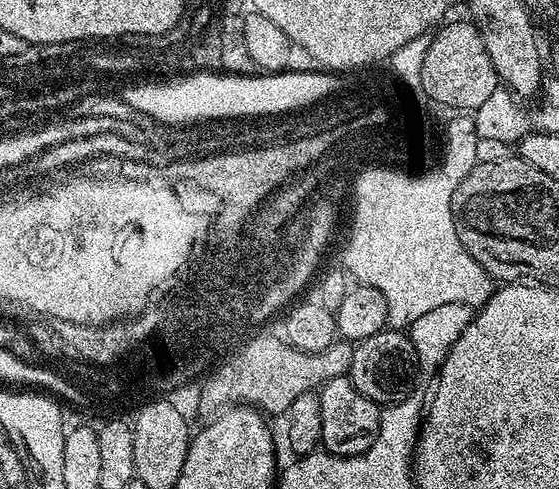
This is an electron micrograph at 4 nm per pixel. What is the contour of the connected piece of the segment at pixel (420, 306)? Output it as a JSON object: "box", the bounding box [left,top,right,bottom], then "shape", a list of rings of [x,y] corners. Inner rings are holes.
{"box":[342,117,493,329],"shape":[[[455,117],[455,120],[447,127],[447,144],[443,147],[443,164],[435,167],[432,171],[424,170],[416,179],[403,179],[403,175],[388,175],[387,172],[372,173],[372,175],[362,174],[356,180],[357,199],[355,203],[354,216],[349,225],[349,236],[346,238],[343,251],[342,266],[364,287],[372,287],[381,292],[385,297],[385,305],[387,306],[387,327],[391,329],[407,329],[413,321],[417,321],[417,317],[423,316],[425,313],[437,309],[437,305],[449,305],[450,303],[463,303],[472,309],[483,307],[489,301],[493,290],[493,280],[491,274],[481,266],[472,255],[465,249],[465,245],[461,245],[461,237],[455,228],[455,214],[451,211],[451,198],[457,189],[457,185],[469,172],[475,167],[477,160],[480,158],[479,146],[480,140],[475,134],[475,123],[471,117]]]}

